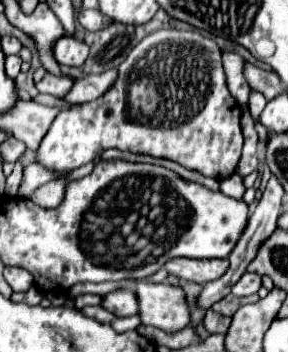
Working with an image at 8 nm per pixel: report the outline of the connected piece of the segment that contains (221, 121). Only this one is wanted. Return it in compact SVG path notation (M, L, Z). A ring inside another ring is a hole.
M161 29L147 35L129 53L119 65L119 79L103 97L75 105L55 117L35 151L35 159L49 171L69 173L95 161L105 149L117 147L173 159L221 181L235 173L241 159L239 117L241 107L227 89L217 43L197 31ZM131 81L153 81L153 91L145 93L145 103L131 103Z

